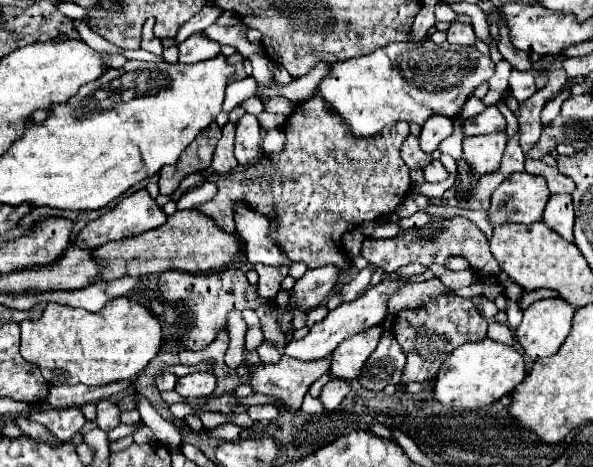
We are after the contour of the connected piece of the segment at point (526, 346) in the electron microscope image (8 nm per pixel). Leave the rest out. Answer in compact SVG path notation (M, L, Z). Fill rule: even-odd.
M541 299L523 311L515 339L531 361L551 357L559 351L571 331L575 309L561 299Z

